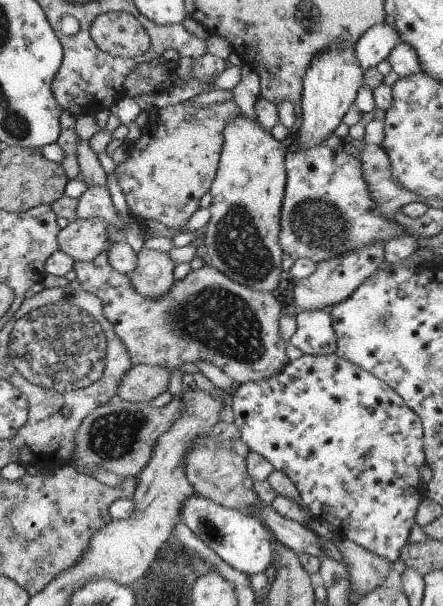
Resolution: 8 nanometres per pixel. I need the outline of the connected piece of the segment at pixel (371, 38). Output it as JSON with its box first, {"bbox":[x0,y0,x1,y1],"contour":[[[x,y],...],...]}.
{"bbox":[355,22,400,70],"contour":[[[387,22],[375,24],[365,30],[355,42],[355,58],[362,70],[373,68],[385,60],[393,47],[400,42],[399,36]]]}

